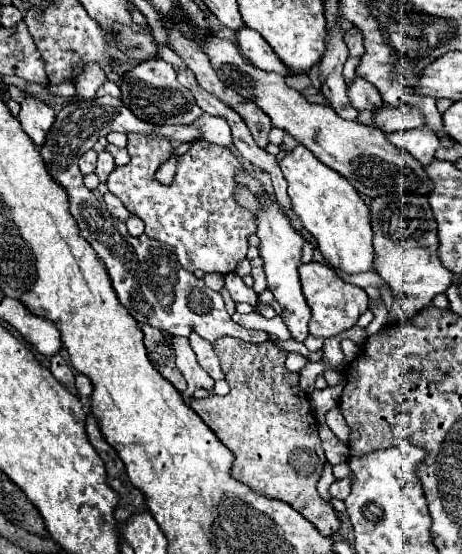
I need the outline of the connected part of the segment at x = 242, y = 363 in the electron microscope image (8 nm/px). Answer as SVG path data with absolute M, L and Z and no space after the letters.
M229 336L215 342L213 348L231 392L227 396L191 400L189 406L235 454L231 474L251 490L293 506L323 536L337 534L337 512L317 492L317 482L325 466L317 420L309 396L299 388L299 374L285 368L287 350L279 350L273 342L247 344Z

